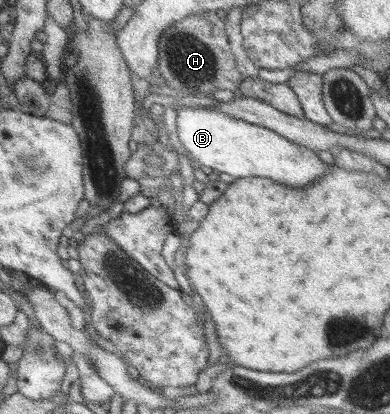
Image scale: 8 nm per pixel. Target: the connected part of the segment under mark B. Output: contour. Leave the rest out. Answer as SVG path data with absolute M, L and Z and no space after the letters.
M186 107L177 110L177 137L174 142L190 160L212 169L213 172L230 174L236 179L260 177L288 187L304 187L322 177L327 164L312 150L298 146L262 126L248 124L216 110Z

